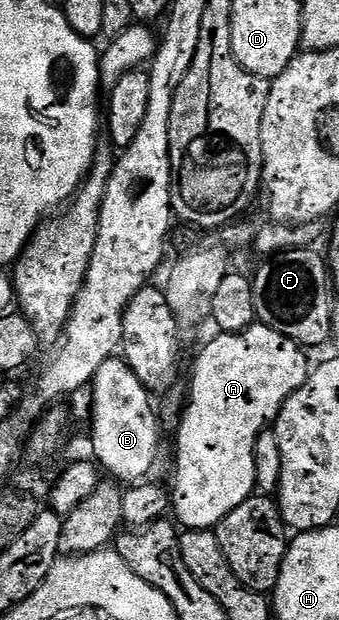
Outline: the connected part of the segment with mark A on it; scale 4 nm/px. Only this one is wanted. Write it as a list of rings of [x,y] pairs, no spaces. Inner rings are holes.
[[[256,322],[254,325],[246,327],[244,331],[219,333],[216,336],[212,343],[204,345],[203,352],[195,359],[195,372],[191,375],[191,400],[188,401],[187,408],[183,411],[183,420],[179,423],[179,440],[175,443],[179,452],[175,455],[175,491],[173,487],[169,495],[169,503],[173,508],[173,515],[175,511],[176,516],[174,515],[174,518],[177,520],[178,526],[189,531],[209,531],[218,527],[219,522],[226,515],[233,513],[233,509],[237,509],[237,505],[241,505],[241,501],[245,501],[251,495],[256,494],[255,446],[259,440],[259,435],[268,430],[269,425],[274,424],[283,403],[305,382],[309,374],[309,366],[307,367],[308,352],[289,337],[269,329],[264,323]]]

